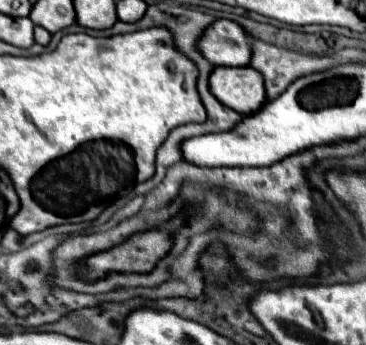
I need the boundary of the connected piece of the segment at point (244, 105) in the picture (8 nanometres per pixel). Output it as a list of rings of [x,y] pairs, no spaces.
[[[218,66],[210,74],[210,88],[216,98],[234,108],[240,114],[252,114],[258,112],[266,102],[266,90],[264,90],[264,78],[258,70],[250,66],[242,68],[226,68]]]

